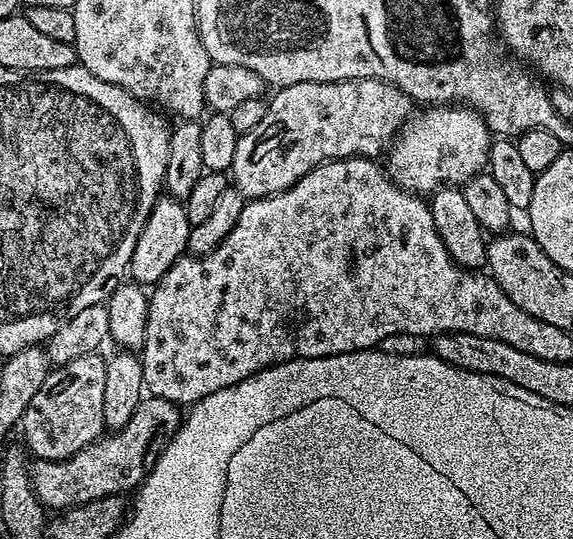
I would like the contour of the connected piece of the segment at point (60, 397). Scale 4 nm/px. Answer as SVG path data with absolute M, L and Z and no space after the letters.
M99 352L78 355L78 359L70 359L65 365L55 366L49 372L48 378L38 387L38 395L30 399L24 412L22 430L23 442L33 458L48 461L64 461L70 459L75 453L84 453L87 445L92 445L106 429L102 419L102 403L106 399L106 367L107 360Z

